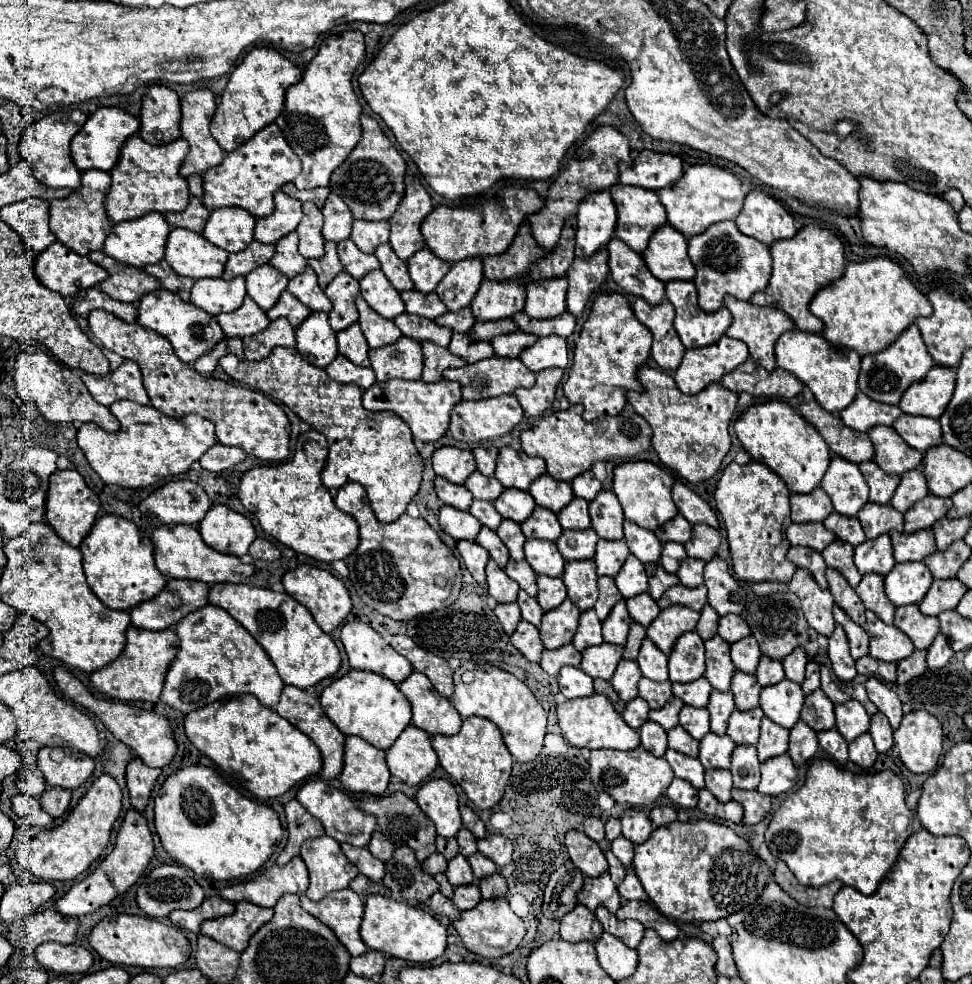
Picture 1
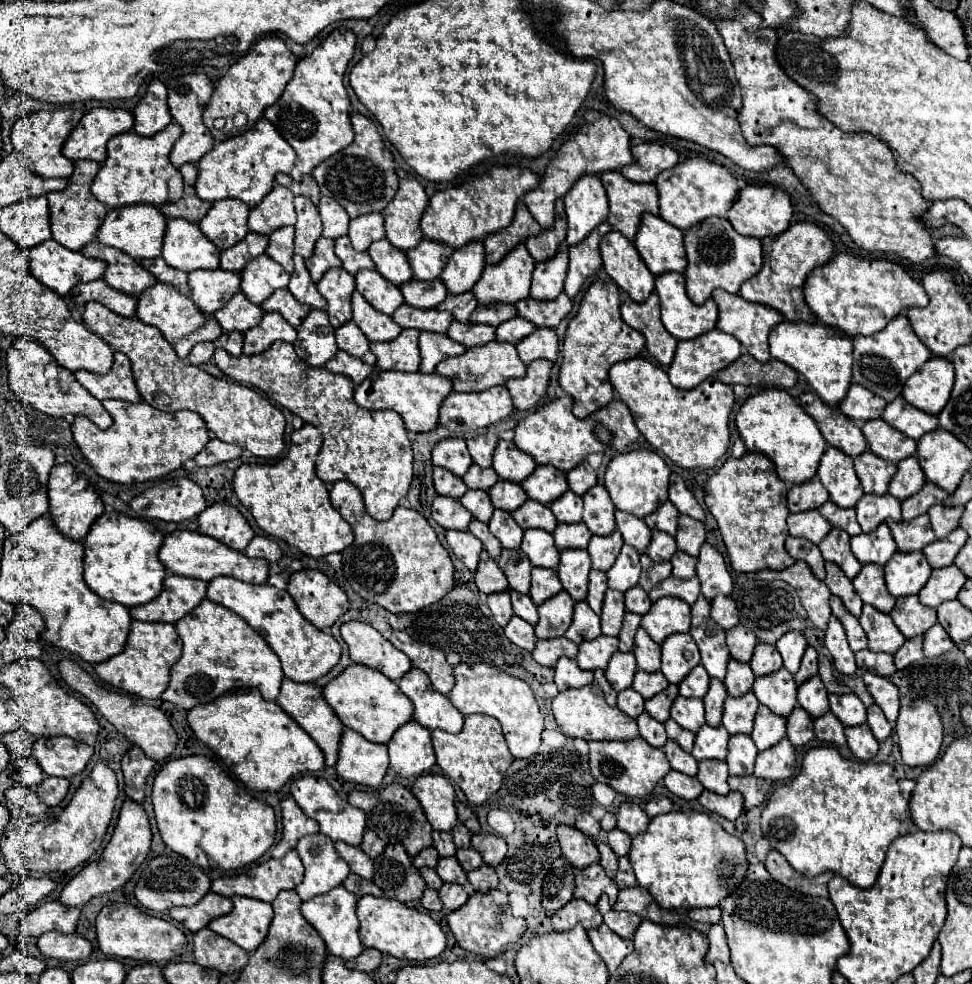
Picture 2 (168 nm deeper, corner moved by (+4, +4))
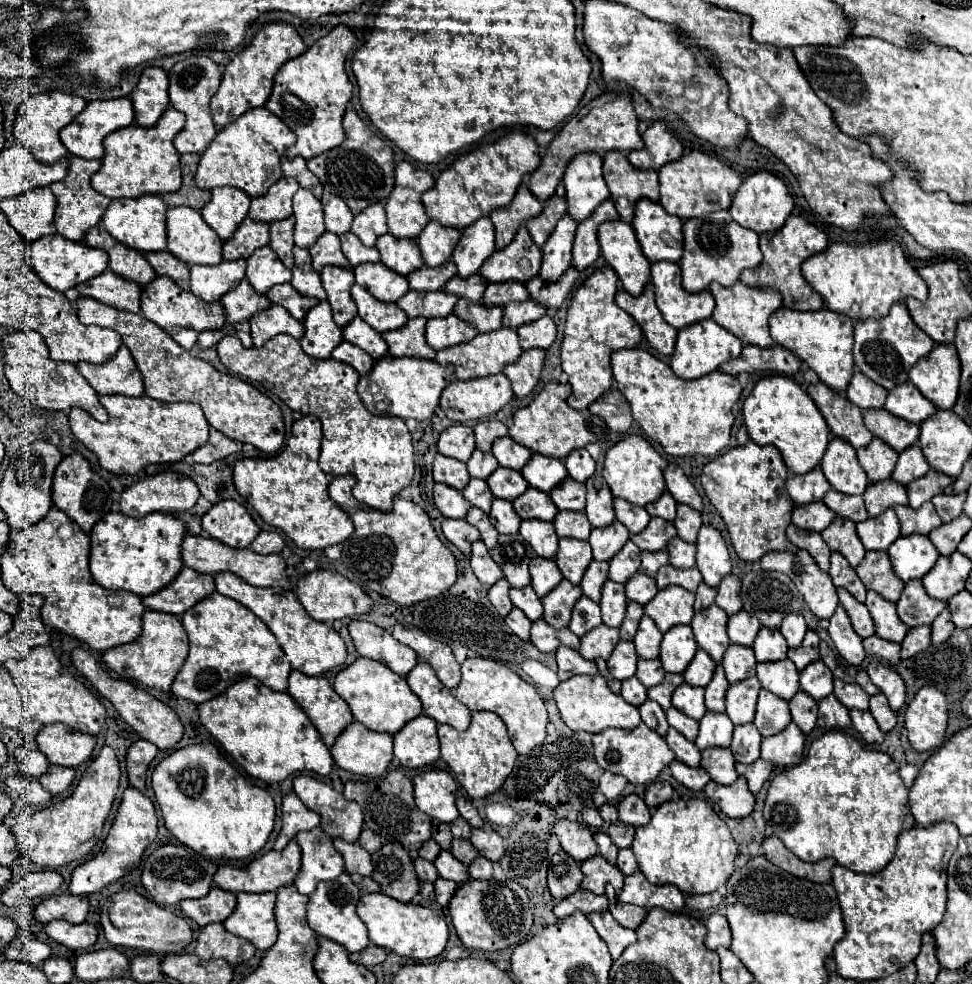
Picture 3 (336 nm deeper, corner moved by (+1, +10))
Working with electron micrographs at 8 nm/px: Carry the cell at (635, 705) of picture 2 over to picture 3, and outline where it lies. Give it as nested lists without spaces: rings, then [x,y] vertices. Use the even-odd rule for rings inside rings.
[[[630,678],[622,682],[622,698],[632,704],[632,706],[640,706],[646,702],[646,688],[642,686],[642,682],[638,678]]]

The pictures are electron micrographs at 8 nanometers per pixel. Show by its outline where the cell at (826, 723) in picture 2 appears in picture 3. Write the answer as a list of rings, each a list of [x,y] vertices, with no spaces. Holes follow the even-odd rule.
[[[834,694],[818,702],[818,726],[826,730],[846,730],[852,726],[848,708],[842,706]]]

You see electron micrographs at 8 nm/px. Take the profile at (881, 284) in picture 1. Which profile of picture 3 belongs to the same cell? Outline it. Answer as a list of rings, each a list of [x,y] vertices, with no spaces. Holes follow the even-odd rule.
[[[878,242],[874,246],[830,244],[824,252],[810,256],[802,264],[802,274],[812,290],[822,296],[828,310],[848,314],[854,322],[884,318],[894,302],[902,302],[908,296],[922,302],[928,298],[926,282],[894,242]]]

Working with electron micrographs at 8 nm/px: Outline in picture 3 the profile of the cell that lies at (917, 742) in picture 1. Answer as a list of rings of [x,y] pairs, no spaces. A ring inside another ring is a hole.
[[[932,686],[920,688],[914,700],[906,706],[904,722],[910,746],[916,752],[936,750],[946,734],[948,722],[946,696]]]

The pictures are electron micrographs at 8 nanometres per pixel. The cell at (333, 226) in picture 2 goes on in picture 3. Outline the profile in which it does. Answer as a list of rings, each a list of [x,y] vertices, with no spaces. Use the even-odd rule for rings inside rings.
[[[324,192],[322,196],[322,204],[324,204],[324,218],[326,218],[326,230],[334,232],[334,234],[344,234],[350,230],[352,226],[352,210],[346,206],[346,202],[334,194]]]

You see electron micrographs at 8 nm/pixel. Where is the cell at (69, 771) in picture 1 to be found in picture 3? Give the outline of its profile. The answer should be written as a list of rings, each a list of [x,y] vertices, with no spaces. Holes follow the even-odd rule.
[[[50,724],[38,732],[38,746],[50,764],[76,768],[92,756],[96,738],[70,730],[66,724]]]

